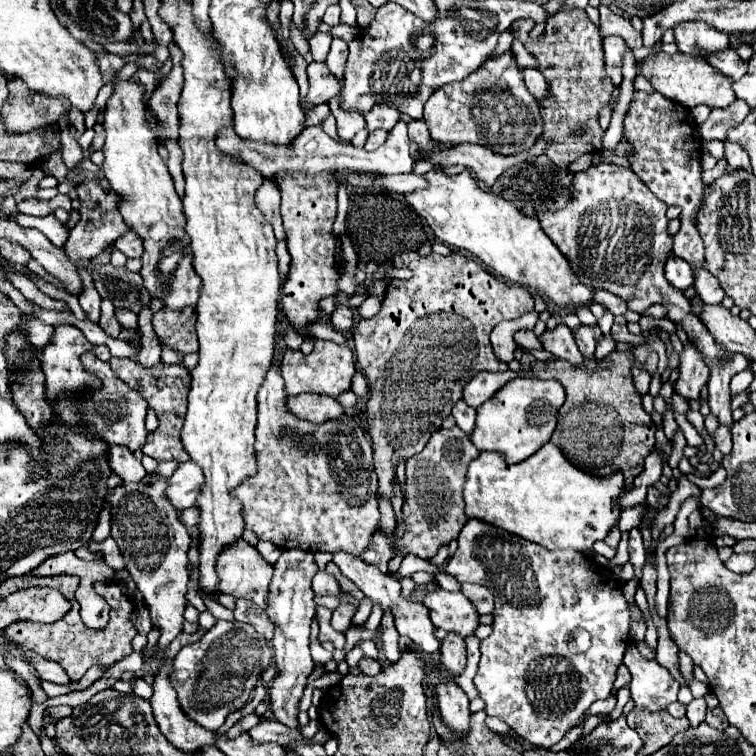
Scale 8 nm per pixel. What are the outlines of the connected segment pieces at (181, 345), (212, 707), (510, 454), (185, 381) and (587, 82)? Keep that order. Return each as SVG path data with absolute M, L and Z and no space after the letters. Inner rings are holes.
M162 308L160 312L154 314L154 330L158 338L168 344L170 348L188 354L188 352L198 352L198 340L196 340L196 310L194 308L184 308L180 312Z
M218 620L198 642L184 646L174 658L170 684L178 694L182 712L198 722L202 728L216 732L228 714L248 704L254 686L260 682L260 674L270 666L270 644L258 636L248 624Z
M514 378L502 386L494 398L476 410L476 428L470 434L470 440L478 450L502 452L510 464L522 462L550 440L562 404L564 388L558 380Z
M112 358L110 366L118 378L122 378L130 388L134 388L136 392L140 392L146 398L148 406L158 416L158 428L154 434L148 436L142 452L152 456L158 462L160 460L186 462L188 456L186 456L186 450L182 448L180 428L184 424L184 414L186 414L186 396L190 390L190 372L186 368L182 368L180 364L176 364L176 366L158 364L154 368L144 368L140 362L130 360L130 358Z
M562 8L558 14L548 18L544 34L540 38L532 38L528 34L528 20L516 22L516 38L524 42L524 46L534 54L540 62L540 72L546 76L550 84L552 98L544 100L542 116L544 116L544 134L552 140L546 156L558 166L568 168L582 154L598 154L602 150L602 128L598 126L598 110L610 102L614 84L604 70L604 50L602 50L602 34L592 24L582 8ZM578 126L586 126L586 134L574 136Z

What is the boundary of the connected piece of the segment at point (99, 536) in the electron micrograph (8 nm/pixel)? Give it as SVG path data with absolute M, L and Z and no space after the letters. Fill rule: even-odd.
M106 502L105 507L101 511L98 519L98 524L92 535L92 540L95 542L102 542L110 536L111 532L111 512L110 503Z

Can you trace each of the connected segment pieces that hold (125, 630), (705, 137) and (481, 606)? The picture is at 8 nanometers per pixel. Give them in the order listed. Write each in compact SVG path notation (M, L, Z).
M60 574L60 576L48 576L48 578L44 578L44 586L58 588L62 594L66 594L66 598L72 600L74 608L58 622L52 624L12 624L4 632L6 640L24 644L26 648L30 648L30 650L46 656L48 660L58 662L66 670L66 674L70 676L72 682L78 682L86 674L86 670L90 666L94 666L94 664L98 664L98 666L112 666L114 662L118 662L124 656L132 654L132 638L138 634L136 626L130 620L130 616L134 612L134 604L124 594L122 586L116 580L96 582L94 584L96 592L100 592L108 600L108 604L112 606L108 626L102 628L102 630L90 630L90 628L86 628L86 624L80 618L80 606L74 600L74 592L76 592L78 584L80 584L80 578L78 576L70 576L70 574Z
M736 100L734 104L730 104L728 108L718 108L712 110L708 120L698 126L698 134L702 142L710 142L710 140L724 140L726 136L726 128L734 128L738 126L746 114L750 112L750 106L744 100Z
M462 584L460 592L472 602L476 612L490 614L494 610L494 596L492 596L492 592L486 586L480 586L480 584Z

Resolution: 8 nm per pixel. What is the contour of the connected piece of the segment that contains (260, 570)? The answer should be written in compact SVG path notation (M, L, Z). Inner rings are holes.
M238 540L238 544L232 544L222 556L218 556L218 586L222 592L234 598L252 600L262 610L266 610L272 576L272 564L268 564L258 550L244 540Z

